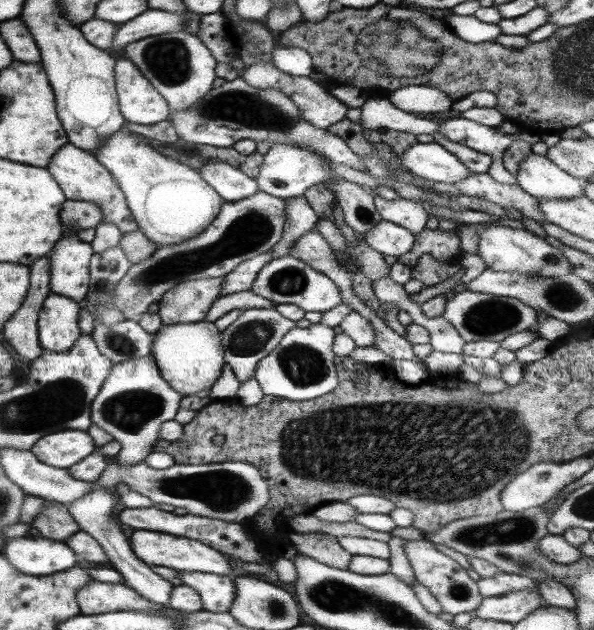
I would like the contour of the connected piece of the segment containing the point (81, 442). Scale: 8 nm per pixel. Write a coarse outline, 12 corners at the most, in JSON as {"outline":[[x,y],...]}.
{"outline":[[60,430],[31,448],[38,461],[66,469],[95,451],[86,431]]}

